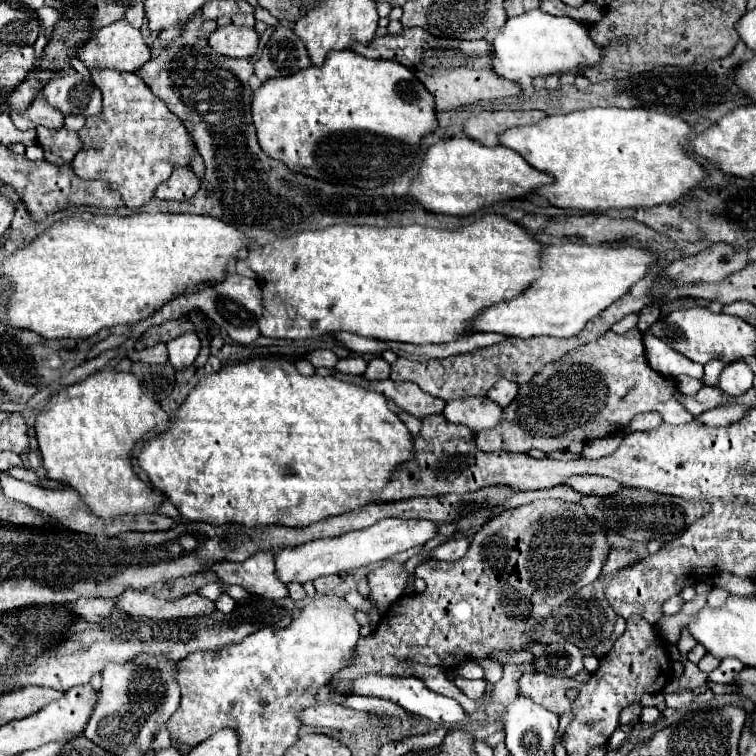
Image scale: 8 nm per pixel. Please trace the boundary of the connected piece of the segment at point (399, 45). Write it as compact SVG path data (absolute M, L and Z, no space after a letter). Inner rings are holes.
M405 28L395 36L381 36L369 44L355 44L353 52L373 60L395 60L407 66L435 96L437 112L521 94L517 82L495 76L491 70L491 46L485 40L459 40L459 50L455 50L447 38L435 38L423 28Z

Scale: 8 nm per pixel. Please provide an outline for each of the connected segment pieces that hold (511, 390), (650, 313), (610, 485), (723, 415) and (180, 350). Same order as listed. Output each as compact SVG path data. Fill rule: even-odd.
M499 378L499 382L489 390L487 396L489 396L493 402L497 402L499 406L507 408L507 406L513 402L517 390L519 390L519 384L511 382L511 380L507 380L507 378Z
M645 306L641 312L639 312L639 324L637 328L641 332L649 330L649 326L659 318L659 306Z
M587 474L567 478L565 486L573 488L575 492L581 492L581 494L595 494L595 496L615 494L621 488L621 484L615 480L609 480L603 476L587 476Z
M739 404L719 406L719 408L703 412L701 416L697 416L697 420L707 426L729 426L733 422L739 422L745 412L747 412L747 406L739 406Z
M187 332L171 342L167 342L167 352L169 352L169 364L175 368L175 370L183 370L187 366L191 366L197 358L201 350L201 340L195 332Z

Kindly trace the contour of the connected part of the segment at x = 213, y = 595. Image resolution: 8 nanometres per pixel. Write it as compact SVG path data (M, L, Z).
M217 580L217 582L211 582L211 584L207 584L205 588L201 588L197 594L199 594L199 596L203 596L203 598L209 598L209 600L213 600L213 602L215 602L215 600L217 600L223 592L225 592L223 582L219 582L219 580Z

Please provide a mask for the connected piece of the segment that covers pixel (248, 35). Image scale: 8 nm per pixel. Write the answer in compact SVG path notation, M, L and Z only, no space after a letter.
M233 24L217 28L209 36L209 46L229 58L251 58L257 52L259 34L255 28L237 28Z

